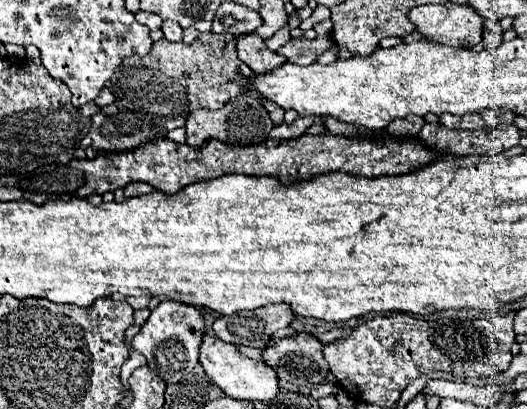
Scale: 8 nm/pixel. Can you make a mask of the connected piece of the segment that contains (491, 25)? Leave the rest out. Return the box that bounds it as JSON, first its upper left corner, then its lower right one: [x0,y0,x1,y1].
[482,18,502,50]

